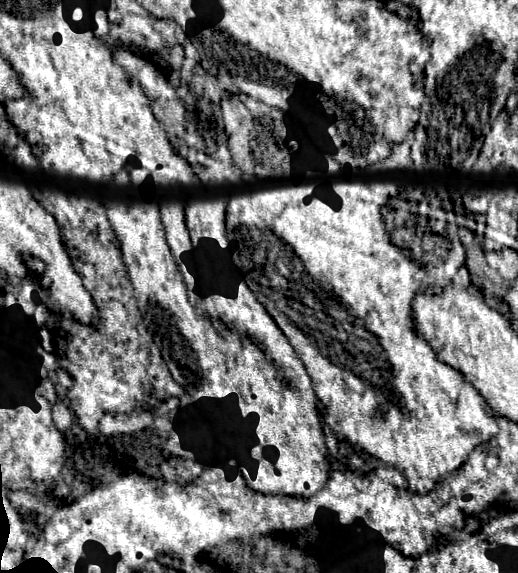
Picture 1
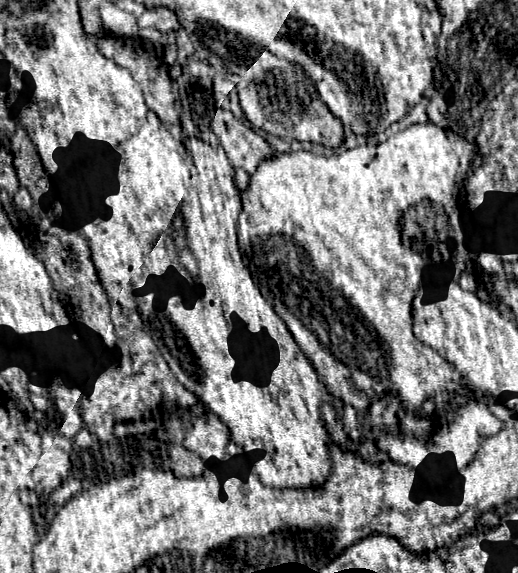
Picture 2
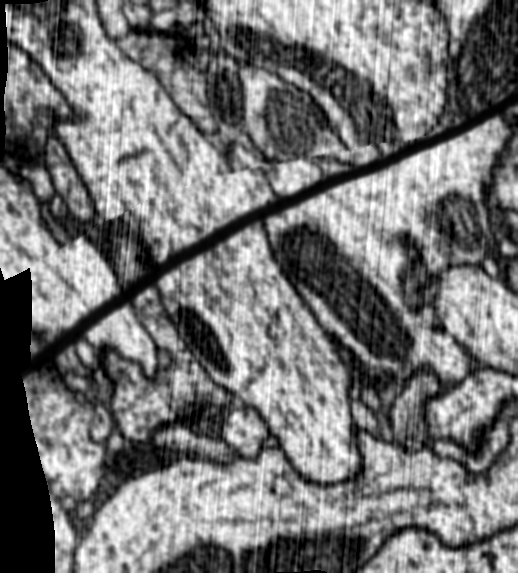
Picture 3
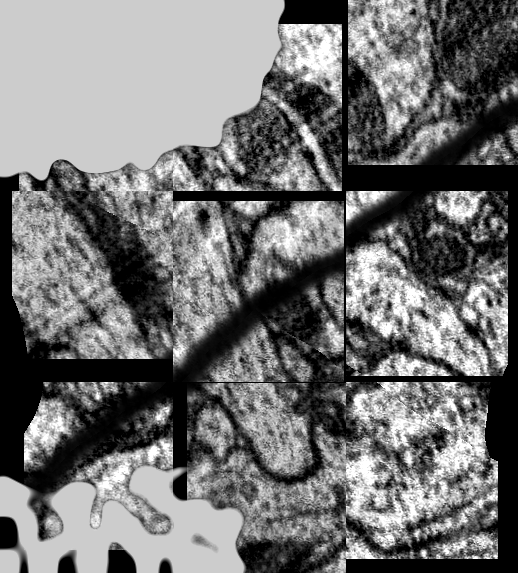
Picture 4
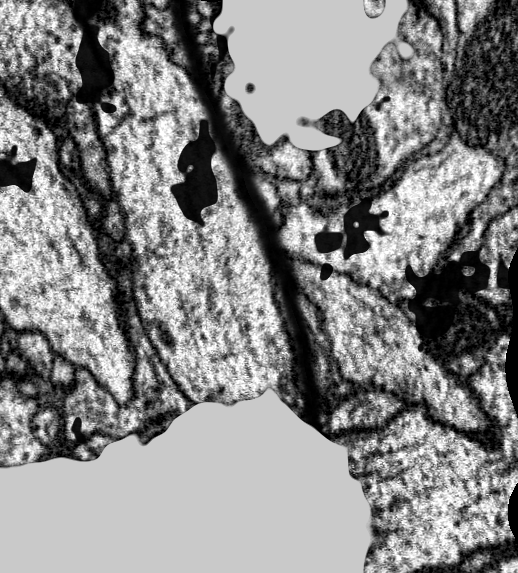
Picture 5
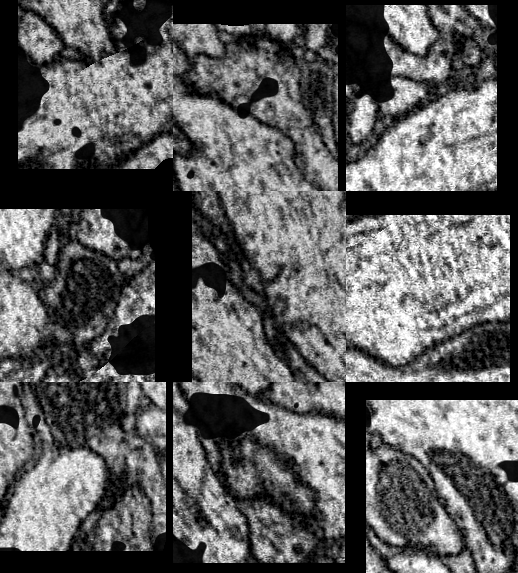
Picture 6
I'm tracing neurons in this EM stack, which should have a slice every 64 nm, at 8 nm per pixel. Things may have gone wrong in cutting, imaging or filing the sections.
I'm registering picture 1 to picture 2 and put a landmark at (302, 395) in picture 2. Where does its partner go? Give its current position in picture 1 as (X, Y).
(294, 392)

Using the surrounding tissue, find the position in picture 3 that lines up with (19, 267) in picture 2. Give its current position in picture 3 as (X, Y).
(82, 269)

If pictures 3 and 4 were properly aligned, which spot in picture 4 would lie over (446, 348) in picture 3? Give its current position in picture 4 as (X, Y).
(360, 333)

